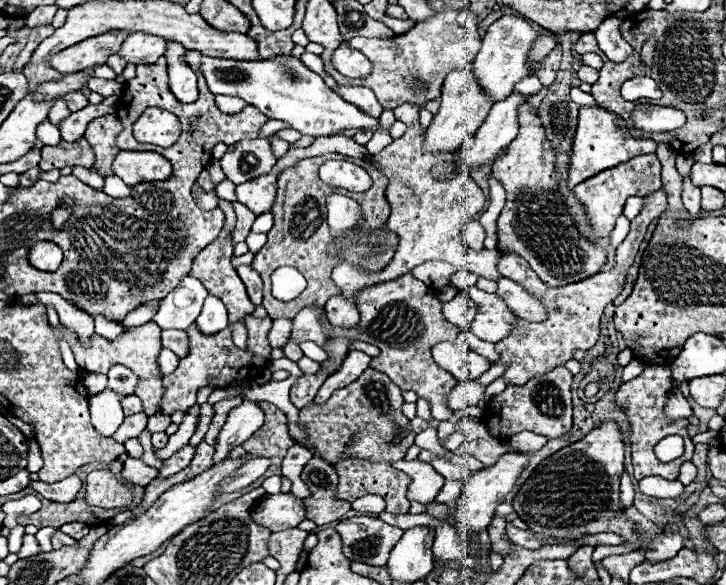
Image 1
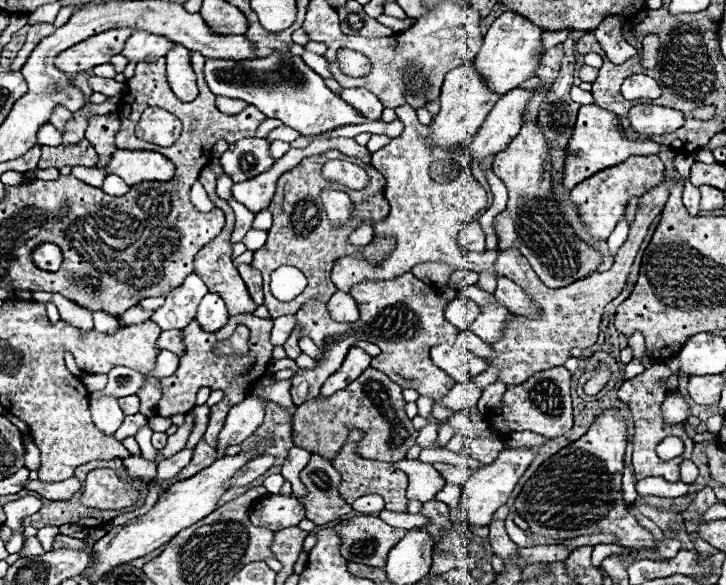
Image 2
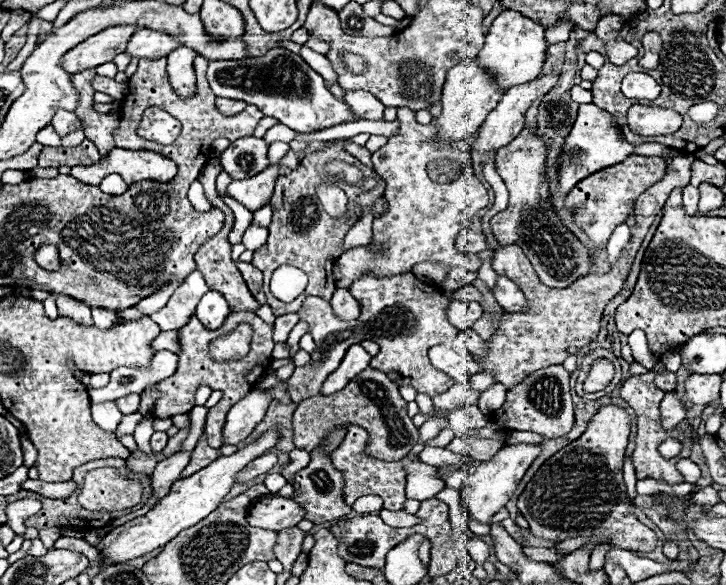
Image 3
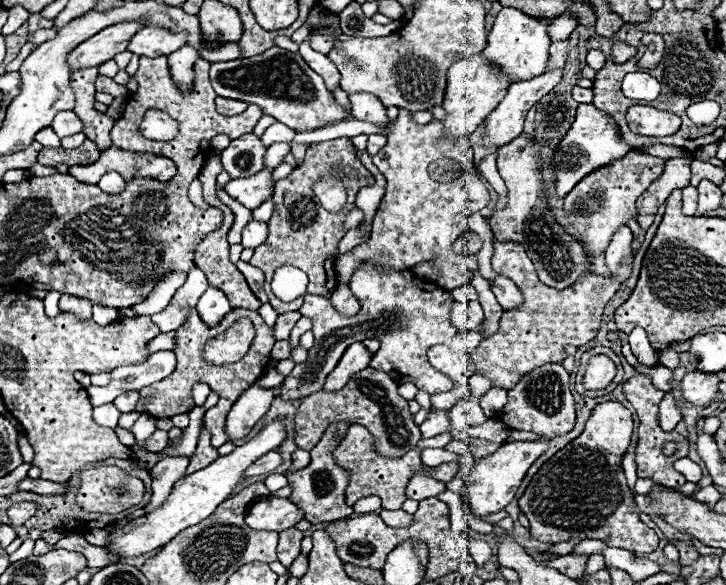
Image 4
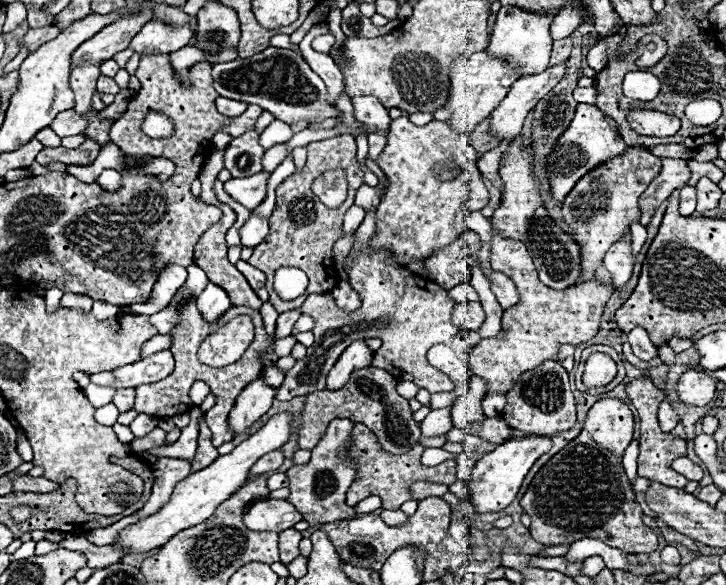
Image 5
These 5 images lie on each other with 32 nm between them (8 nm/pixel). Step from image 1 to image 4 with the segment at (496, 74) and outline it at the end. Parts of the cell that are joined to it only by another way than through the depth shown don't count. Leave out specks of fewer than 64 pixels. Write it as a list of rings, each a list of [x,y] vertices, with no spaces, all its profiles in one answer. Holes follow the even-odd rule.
[[[502,8],[494,20],[494,26],[488,34],[488,44],[482,54],[484,58],[488,58],[488,62],[500,66],[500,70],[508,74],[510,84],[516,84],[524,78],[534,78],[536,74],[544,72],[548,62],[550,38],[546,30],[548,30],[548,22],[544,20],[534,20],[532,16],[526,16],[516,8]]]

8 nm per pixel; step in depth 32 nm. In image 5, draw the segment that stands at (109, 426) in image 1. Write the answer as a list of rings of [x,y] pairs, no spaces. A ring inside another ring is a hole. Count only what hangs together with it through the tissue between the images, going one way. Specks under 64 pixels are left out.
[[[110,402],[110,404],[106,404],[106,406],[96,408],[94,418],[96,418],[100,424],[104,424],[104,426],[114,426],[114,424],[116,424],[118,414],[120,414],[120,412],[118,412],[118,410],[116,410],[116,406]]]

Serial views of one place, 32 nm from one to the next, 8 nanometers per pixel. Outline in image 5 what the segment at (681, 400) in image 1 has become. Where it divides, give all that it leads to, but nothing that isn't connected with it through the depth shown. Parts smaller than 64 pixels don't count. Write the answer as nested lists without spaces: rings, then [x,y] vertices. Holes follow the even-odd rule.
[[[666,398],[662,404],[660,404],[660,428],[662,430],[672,430],[678,422],[680,422],[680,416],[676,414],[676,410],[672,408],[672,404],[670,404],[672,400],[670,398]]]

